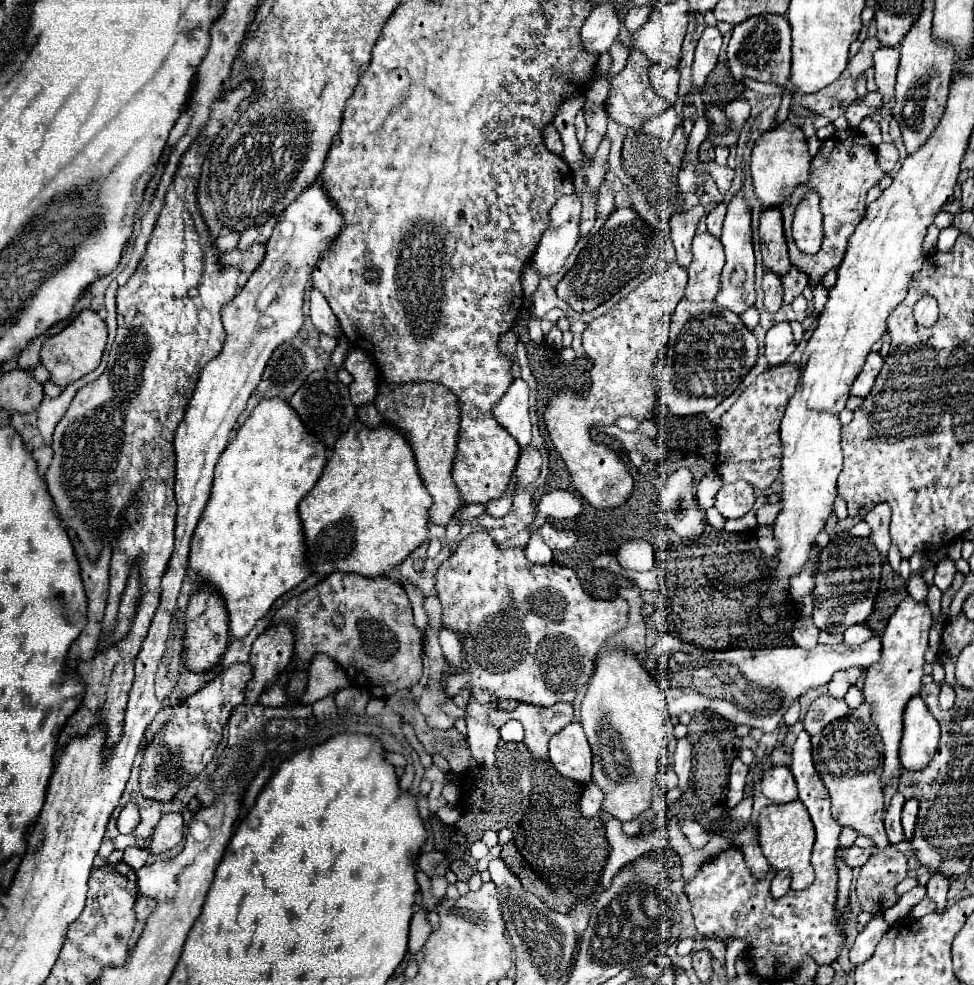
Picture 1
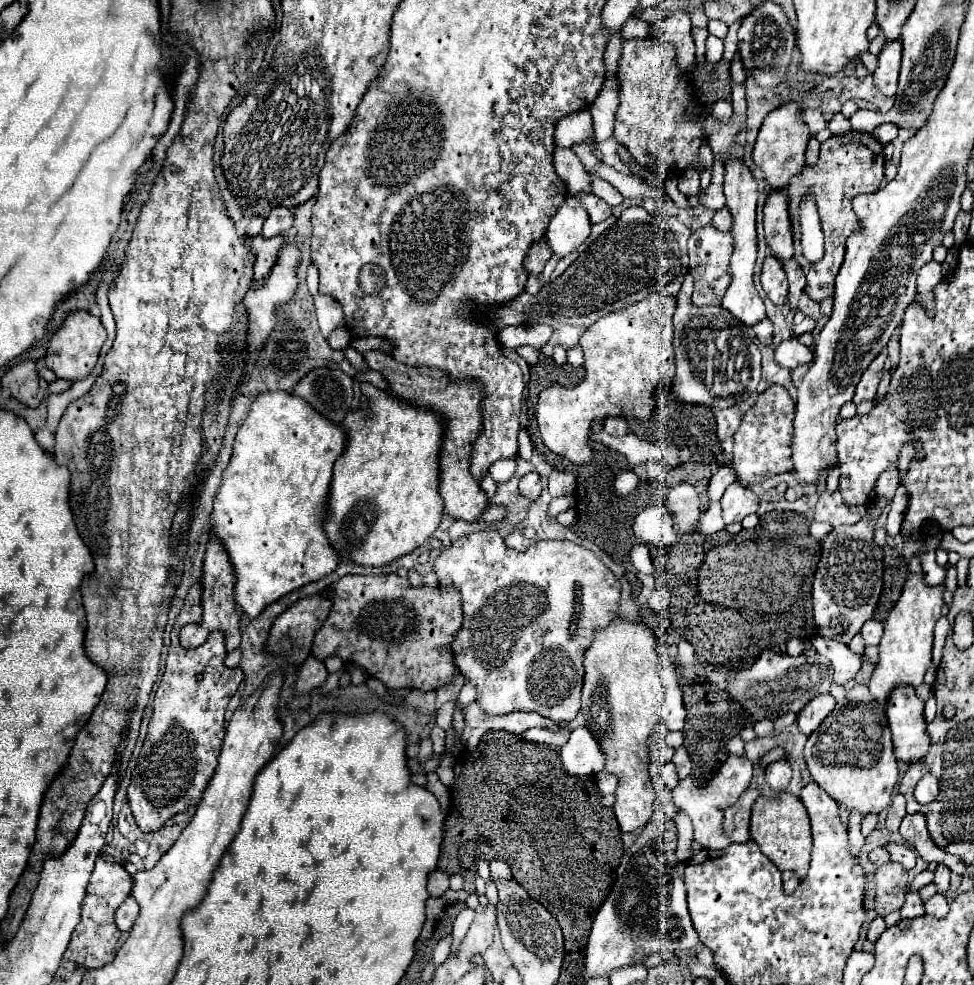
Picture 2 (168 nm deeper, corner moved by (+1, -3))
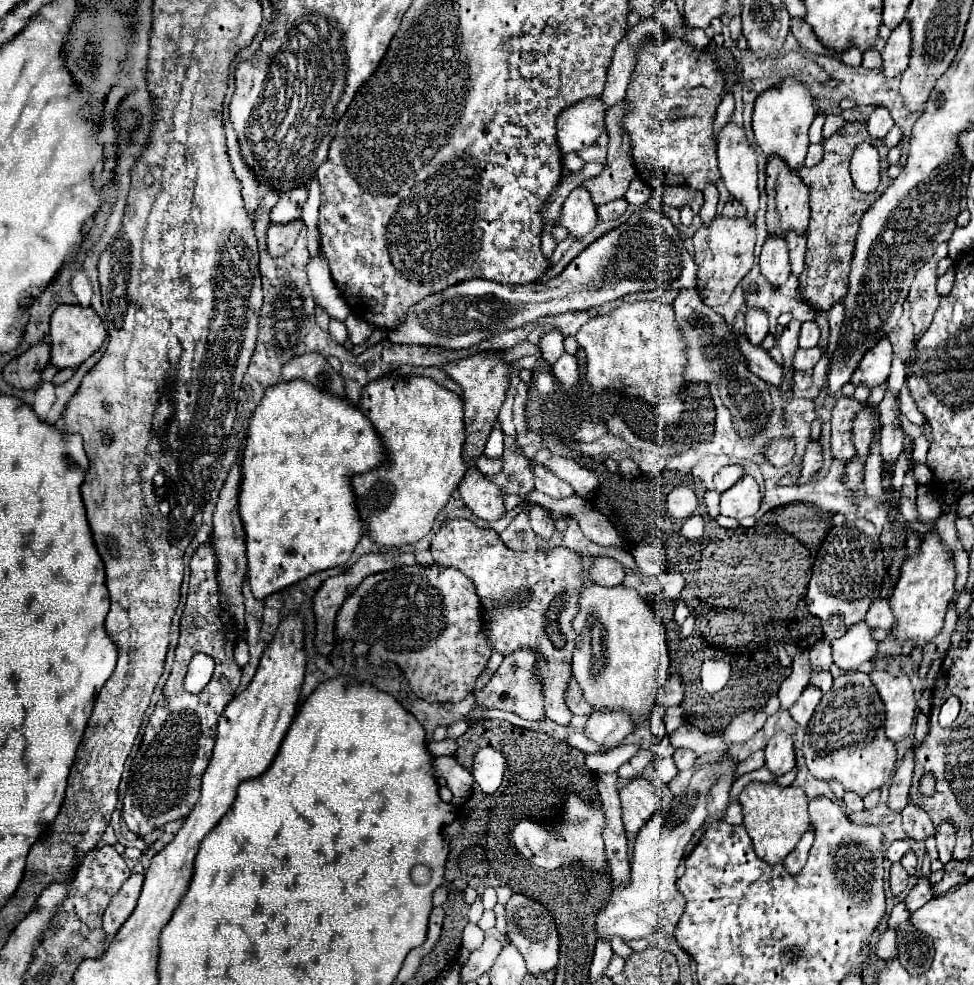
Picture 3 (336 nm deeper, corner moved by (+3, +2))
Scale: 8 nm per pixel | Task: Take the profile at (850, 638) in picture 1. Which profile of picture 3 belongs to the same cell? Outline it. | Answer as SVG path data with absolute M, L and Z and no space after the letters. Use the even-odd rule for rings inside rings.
M874 600L868 614L866 614L866 624L870 628L884 628L890 630L894 626L894 616L890 612L888 600Z

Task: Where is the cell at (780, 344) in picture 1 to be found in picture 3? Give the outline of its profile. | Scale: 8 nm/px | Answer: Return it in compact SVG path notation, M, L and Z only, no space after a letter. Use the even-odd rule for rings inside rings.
M818 346L812 348L812 350L802 350L802 348L798 348L798 350L794 352L792 364L794 364L796 370L812 370L820 356L822 356L822 350L820 350Z

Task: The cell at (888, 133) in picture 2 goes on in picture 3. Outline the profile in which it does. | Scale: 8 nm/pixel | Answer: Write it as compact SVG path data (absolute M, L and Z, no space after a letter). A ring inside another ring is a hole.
M880 106L880 108L874 110L874 114L872 114L870 120L868 120L868 134L870 134L872 138L884 138L892 124L894 124L894 122L892 122L888 110Z

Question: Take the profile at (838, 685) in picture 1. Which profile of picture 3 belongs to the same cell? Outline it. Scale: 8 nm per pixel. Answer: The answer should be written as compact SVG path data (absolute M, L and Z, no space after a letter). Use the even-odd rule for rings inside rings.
M866 622L854 624L854 628L848 628L846 636L832 642L832 658L834 664L844 670L856 670L862 662L872 660L876 654L876 640L870 636L870 628Z

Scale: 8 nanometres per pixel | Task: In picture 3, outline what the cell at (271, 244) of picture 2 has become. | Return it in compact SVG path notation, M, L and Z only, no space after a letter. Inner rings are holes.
M296 220L296 222L290 222L286 226L280 226L280 224L272 224L266 232L266 250L272 258L278 258L282 254L288 252L288 248L294 246L296 242L296 236L302 228L302 220Z

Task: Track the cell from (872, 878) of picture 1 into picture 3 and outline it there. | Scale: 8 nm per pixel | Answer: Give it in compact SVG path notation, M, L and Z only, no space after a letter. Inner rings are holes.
M900 862L890 866L890 890L894 896L900 896L908 886L908 872L902 868Z

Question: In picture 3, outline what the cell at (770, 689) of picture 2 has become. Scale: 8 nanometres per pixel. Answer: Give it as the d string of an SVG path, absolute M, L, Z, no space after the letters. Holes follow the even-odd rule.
M826 638L819 639L808 649L812 670L829 670L833 664L832 647Z

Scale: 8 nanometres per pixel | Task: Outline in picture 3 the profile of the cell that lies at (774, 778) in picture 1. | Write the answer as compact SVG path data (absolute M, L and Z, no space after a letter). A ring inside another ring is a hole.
M778 732L768 740L766 752L766 768L774 776L782 776L794 768L794 748L792 738L786 732Z

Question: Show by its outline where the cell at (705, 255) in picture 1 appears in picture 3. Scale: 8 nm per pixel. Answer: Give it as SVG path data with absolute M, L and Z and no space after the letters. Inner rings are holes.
M716 216L710 224L702 224L692 236L694 242L694 262L698 266L696 290L706 304L720 306L726 304L732 290L748 274L754 262L754 224L746 224L744 218L722 218Z

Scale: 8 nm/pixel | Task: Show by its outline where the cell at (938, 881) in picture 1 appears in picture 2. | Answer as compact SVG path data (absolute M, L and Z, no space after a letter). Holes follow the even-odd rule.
M940 863L934 873L936 873L934 883L938 885L938 893L946 893L948 891L948 883L950 883L950 869Z

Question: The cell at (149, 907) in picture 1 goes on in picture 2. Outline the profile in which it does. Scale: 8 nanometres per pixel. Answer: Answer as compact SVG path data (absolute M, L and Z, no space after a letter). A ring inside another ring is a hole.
M130 895L118 909L116 909L116 915L114 915L114 921L116 921L116 927L120 929L120 931L130 931L132 929L132 925L136 923L136 919L138 919L138 903L136 903L136 899Z

